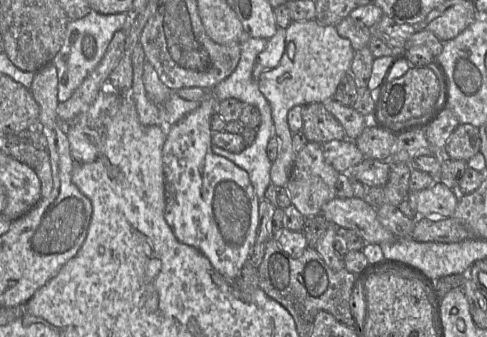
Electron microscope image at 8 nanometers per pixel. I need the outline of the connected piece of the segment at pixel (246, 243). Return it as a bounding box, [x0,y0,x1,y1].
[162,91,260,281]

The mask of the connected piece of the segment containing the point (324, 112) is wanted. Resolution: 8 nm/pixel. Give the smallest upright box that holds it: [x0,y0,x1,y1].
[302,103,345,144]

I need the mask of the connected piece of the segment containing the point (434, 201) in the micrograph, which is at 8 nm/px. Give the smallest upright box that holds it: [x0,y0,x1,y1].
[407,180,459,217]

